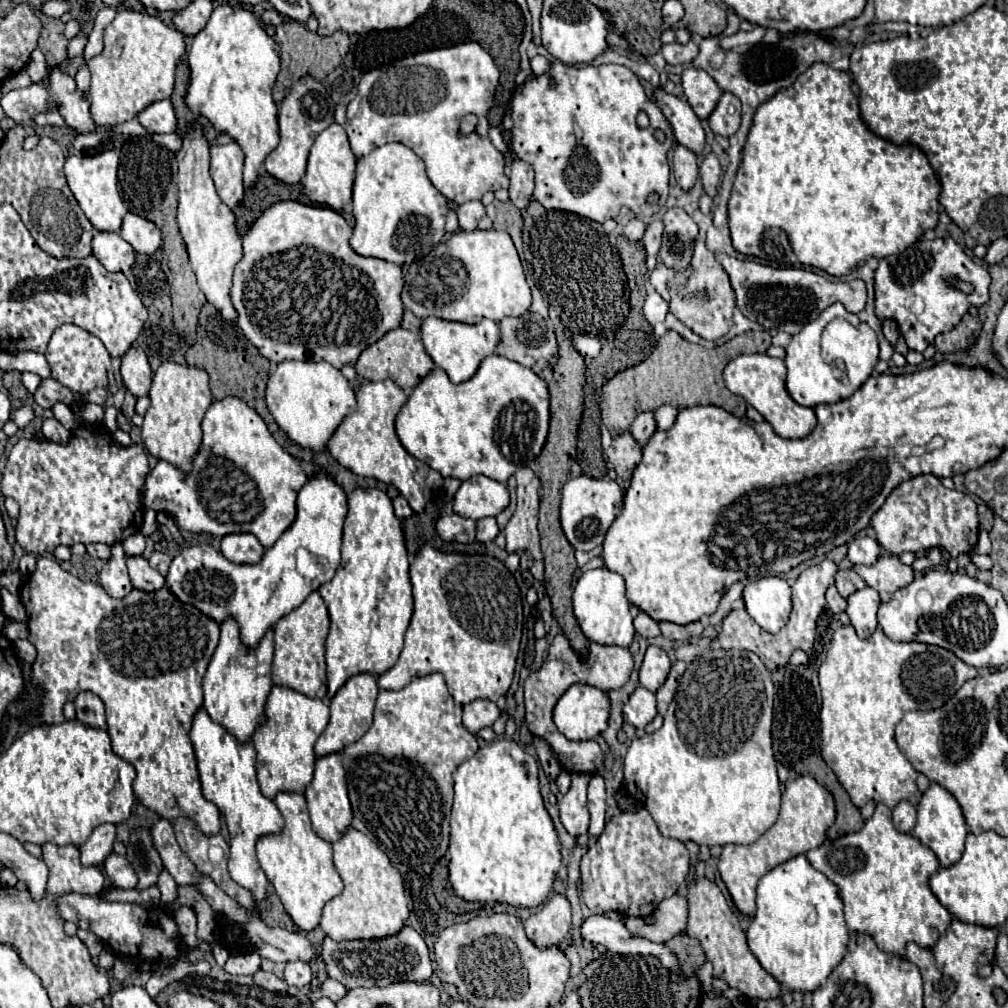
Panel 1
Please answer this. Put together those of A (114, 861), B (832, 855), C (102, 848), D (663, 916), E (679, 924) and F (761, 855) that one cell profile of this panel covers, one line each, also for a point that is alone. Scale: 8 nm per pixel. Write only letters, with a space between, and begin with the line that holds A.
A
B
C
D E
F

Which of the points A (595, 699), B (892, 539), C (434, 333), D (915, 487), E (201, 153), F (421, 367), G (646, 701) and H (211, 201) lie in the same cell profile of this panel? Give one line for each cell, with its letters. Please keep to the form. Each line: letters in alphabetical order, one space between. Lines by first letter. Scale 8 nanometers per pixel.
A
B D
C
E H
F
G

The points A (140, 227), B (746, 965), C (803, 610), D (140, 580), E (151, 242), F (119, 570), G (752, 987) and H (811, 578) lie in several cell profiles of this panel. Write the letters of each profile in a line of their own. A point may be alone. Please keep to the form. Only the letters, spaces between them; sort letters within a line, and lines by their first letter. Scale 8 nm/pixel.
A E
B G
C H
D
F

